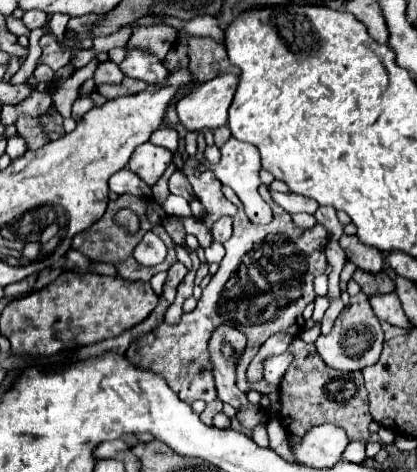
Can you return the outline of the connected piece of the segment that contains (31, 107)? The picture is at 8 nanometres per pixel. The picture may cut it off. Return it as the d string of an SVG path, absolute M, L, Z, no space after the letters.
M32 93L24 103L20 103L18 107L18 115L20 113L30 113L30 115L44 115L52 105L52 99L50 99L50 93Z

